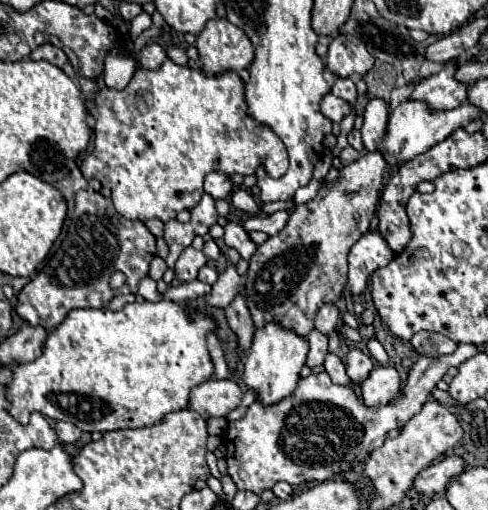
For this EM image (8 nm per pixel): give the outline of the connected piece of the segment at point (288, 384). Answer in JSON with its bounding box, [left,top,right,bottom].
[243,321,309,405]

